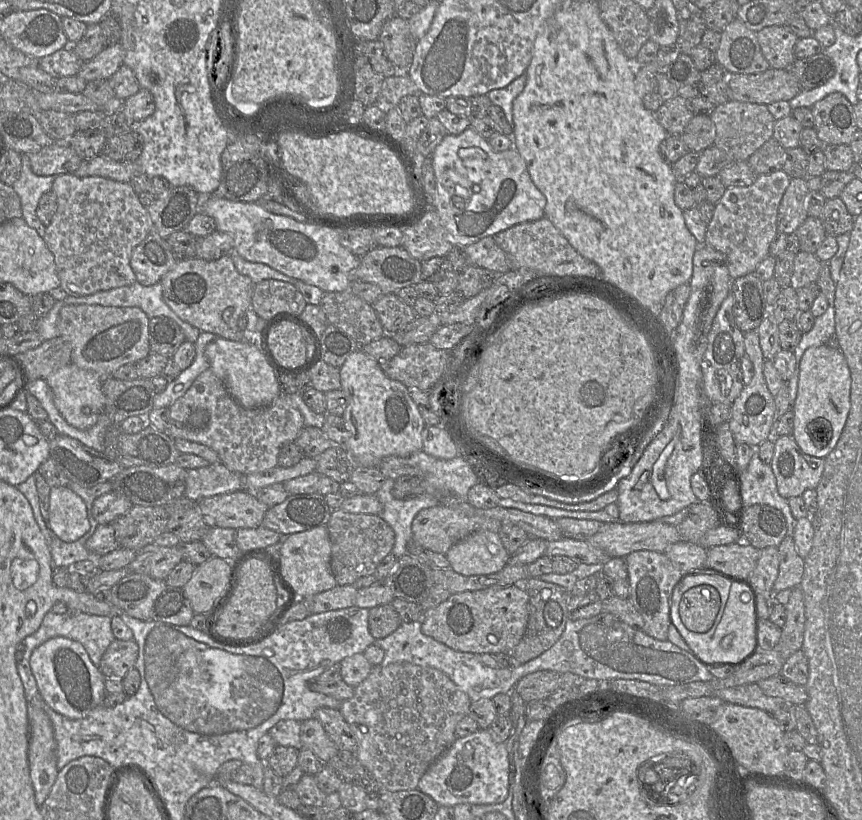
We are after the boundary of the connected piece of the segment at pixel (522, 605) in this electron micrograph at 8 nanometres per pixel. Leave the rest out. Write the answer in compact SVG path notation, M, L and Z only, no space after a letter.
M492 586L451 594L436 607L423 612L421 631L456 651L511 654L525 633L528 616L529 596L522 586Z

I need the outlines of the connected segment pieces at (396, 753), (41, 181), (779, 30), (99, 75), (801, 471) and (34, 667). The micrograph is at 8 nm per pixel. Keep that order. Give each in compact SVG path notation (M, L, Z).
M408 662L373 666L367 678L354 688L354 695L339 708L356 739L355 755L378 783L379 791L417 789L421 777L457 739L455 729L470 711L471 699L445 673Z
M21 154L22 167L18 180L12 185L21 199L22 217L27 225L34 228L43 237L46 227L37 217L36 210L40 197L52 190L57 175L39 176L33 173L29 154Z
M787 25L768 26L757 32L761 51L771 68L789 69L796 59L798 37Z
M122 44L106 46L91 60L84 62L77 76L85 82L96 79L109 79L124 63L125 50Z
M792 435L775 438L770 466L776 478L779 494L786 498L802 496L808 489L816 489L825 467L825 458L805 454Z
M61 636L49 639L32 652L30 667L42 699L59 714L80 719L102 705L106 695L105 676L78 641Z

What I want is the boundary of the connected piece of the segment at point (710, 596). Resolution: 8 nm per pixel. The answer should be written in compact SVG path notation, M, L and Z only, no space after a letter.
M702 584L684 593L679 605L679 614L688 630L706 633L712 628L720 606L719 592L710 585Z

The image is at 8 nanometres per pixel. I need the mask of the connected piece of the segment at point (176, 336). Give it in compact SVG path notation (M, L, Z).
M159 316L149 321L150 352L172 359L176 350L186 341L182 329L170 318Z

